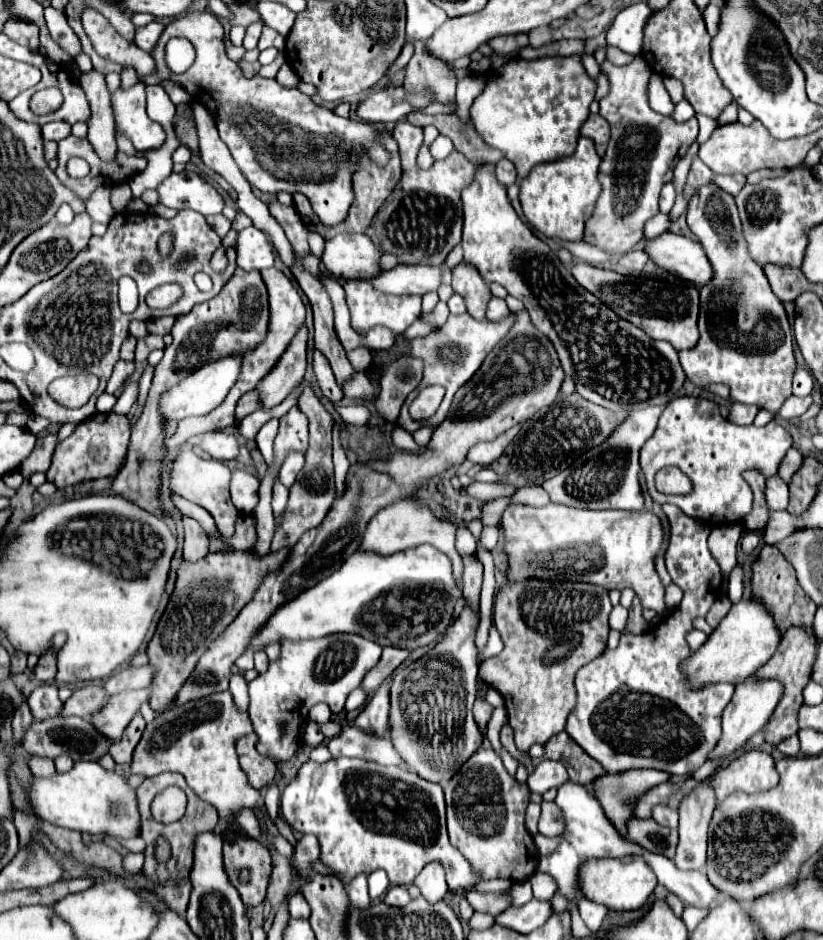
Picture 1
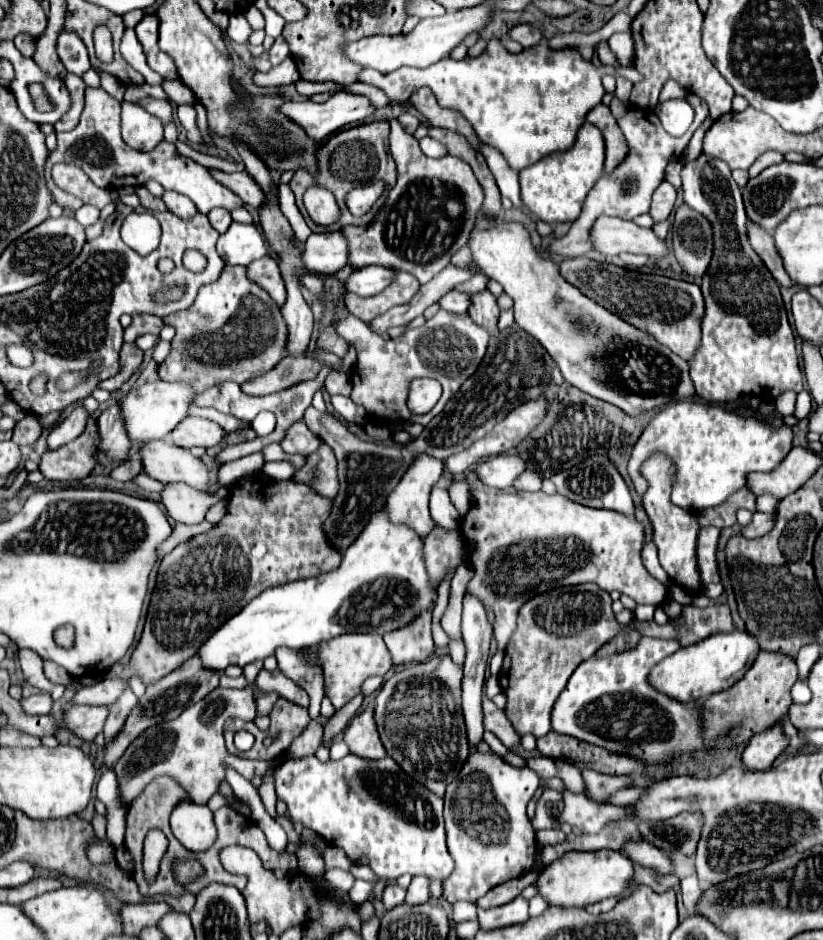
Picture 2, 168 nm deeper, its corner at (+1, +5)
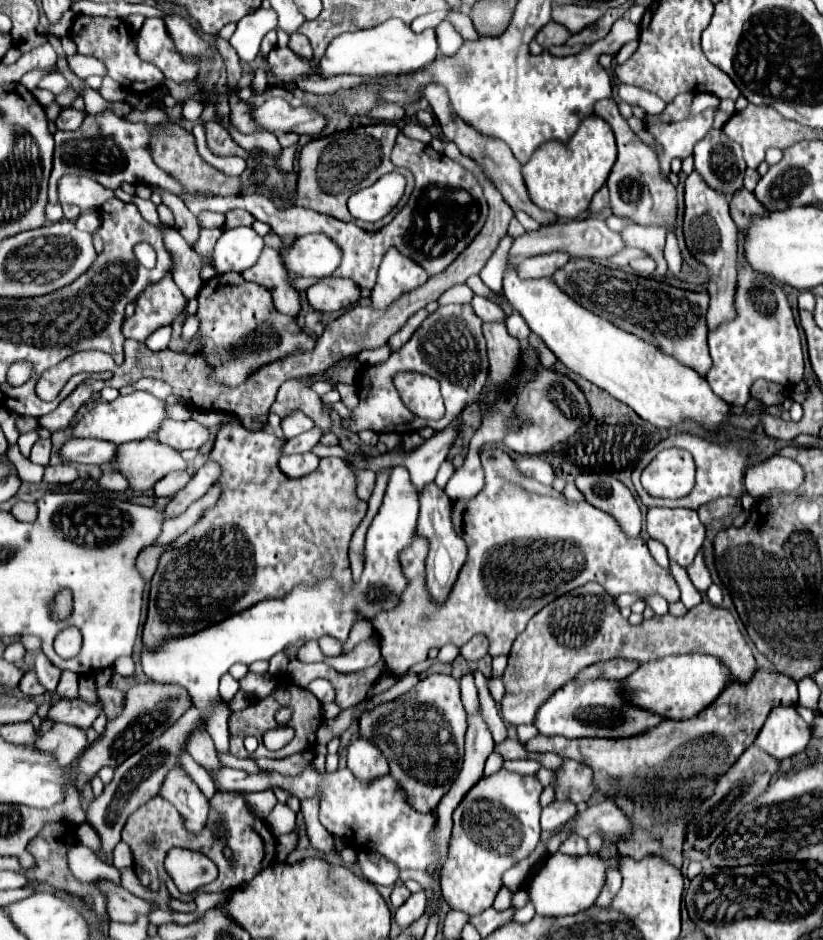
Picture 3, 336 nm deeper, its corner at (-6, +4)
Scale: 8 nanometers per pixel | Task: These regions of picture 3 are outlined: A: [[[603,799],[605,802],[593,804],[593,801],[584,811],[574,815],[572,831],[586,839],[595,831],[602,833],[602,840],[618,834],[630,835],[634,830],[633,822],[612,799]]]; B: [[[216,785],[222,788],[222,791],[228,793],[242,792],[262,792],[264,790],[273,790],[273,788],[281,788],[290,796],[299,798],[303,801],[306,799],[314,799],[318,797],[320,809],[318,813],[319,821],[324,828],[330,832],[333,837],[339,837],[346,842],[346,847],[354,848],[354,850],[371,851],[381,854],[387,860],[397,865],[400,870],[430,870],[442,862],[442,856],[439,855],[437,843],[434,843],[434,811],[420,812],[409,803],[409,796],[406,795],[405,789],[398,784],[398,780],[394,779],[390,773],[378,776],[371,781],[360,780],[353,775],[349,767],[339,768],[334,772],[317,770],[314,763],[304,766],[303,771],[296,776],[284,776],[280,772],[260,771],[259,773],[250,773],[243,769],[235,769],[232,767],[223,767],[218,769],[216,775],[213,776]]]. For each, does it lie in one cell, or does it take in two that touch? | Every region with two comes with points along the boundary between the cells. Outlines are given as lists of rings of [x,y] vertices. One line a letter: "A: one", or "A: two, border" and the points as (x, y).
A: one
B: one

